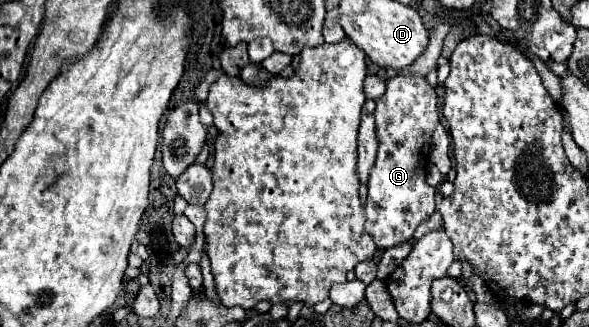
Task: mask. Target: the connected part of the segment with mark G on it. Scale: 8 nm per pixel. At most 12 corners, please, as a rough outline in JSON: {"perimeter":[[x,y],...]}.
{"perimeter":[[395,75],[377,99],[367,221],[379,249],[435,209],[437,95]]}

